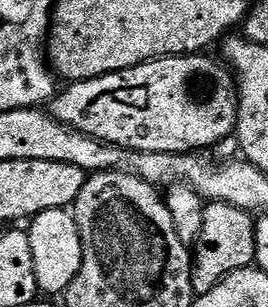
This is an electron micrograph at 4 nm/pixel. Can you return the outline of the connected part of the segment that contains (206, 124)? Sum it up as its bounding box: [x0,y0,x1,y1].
[48,55,238,155]

